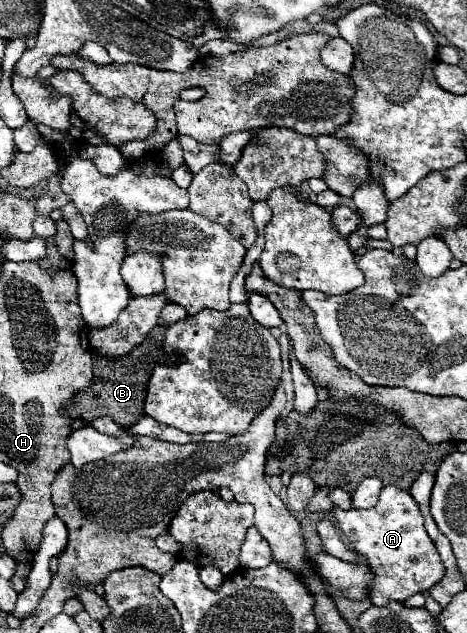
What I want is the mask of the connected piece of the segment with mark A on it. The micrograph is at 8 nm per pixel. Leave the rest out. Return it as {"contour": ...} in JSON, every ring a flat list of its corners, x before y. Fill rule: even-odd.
{"contour":[[385,485,375,507,365,511,334,509,334,515,343,535,351,541,353,549,365,557,375,575,371,591,367,593,373,605,383,607,391,599,405,601,415,593,425,593,445,575,443,561,423,527,423,515,409,491]]}

